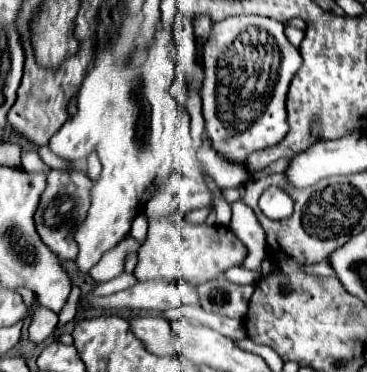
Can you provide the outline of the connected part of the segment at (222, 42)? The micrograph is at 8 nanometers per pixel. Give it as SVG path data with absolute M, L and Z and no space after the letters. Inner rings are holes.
M227 17L225 21L213 25L213 31L203 47L205 83L201 99L205 135L221 157L231 163L239 163L241 167L247 167L245 137L251 137L251 151L257 151L267 147L267 143L277 145L289 133L285 101L289 83L301 69L303 59L287 41L283 29L283 23L269 17ZM219 107L223 111L219 111Z

